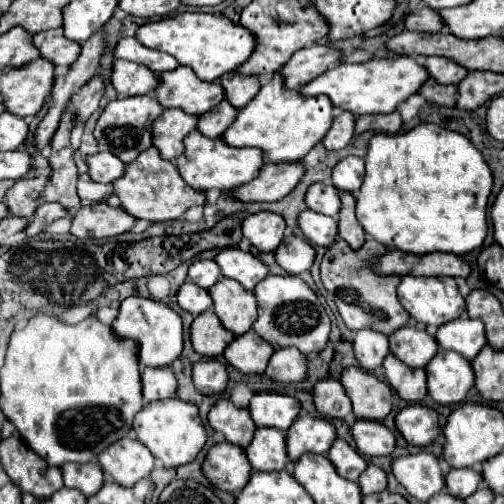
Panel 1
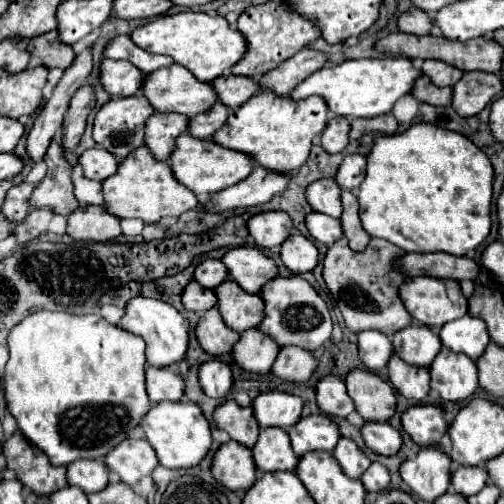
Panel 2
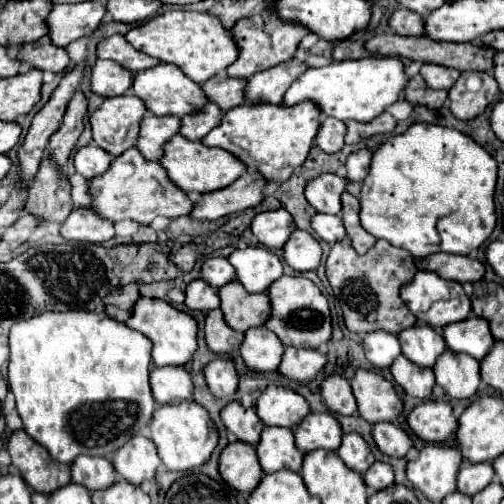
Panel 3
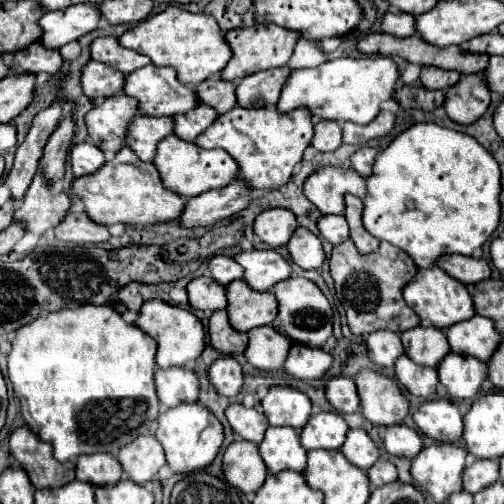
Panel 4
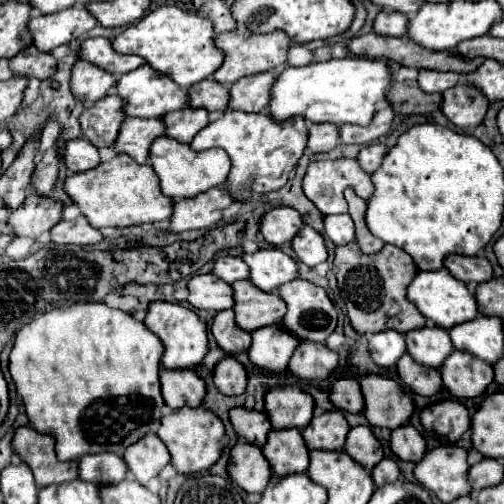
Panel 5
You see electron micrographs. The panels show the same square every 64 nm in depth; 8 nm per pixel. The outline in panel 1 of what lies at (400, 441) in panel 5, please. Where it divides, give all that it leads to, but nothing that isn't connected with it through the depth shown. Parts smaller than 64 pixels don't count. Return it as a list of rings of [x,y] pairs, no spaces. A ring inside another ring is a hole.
[[[358,420],[352,426],[352,436],[358,450],[368,456],[388,456],[396,446],[394,432],[374,420]]]

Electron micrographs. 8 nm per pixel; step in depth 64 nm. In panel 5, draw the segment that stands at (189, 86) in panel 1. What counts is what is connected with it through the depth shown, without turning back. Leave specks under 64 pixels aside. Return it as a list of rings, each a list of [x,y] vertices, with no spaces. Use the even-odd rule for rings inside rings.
[[[148,64],[122,74],[116,80],[116,92],[126,100],[124,114],[138,118],[160,118],[172,110],[180,110],[178,106],[186,106],[188,102],[186,90],[166,80],[166,76],[152,72]]]

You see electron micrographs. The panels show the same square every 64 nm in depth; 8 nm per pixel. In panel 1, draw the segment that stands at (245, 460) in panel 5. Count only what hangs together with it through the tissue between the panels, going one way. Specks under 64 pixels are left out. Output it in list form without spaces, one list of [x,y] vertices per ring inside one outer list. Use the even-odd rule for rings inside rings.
[[[222,442],[210,448],[202,470],[216,488],[238,494],[248,484],[252,466],[248,464],[244,448]]]

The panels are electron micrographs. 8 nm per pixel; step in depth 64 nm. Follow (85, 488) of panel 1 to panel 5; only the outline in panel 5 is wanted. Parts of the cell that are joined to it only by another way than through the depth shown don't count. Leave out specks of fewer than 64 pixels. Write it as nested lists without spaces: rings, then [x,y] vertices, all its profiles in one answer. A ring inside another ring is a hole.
[[[102,452],[100,456],[80,458],[80,478],[100,486],[112,486],[126,478],[126,464],[120,456],[112,452]]]

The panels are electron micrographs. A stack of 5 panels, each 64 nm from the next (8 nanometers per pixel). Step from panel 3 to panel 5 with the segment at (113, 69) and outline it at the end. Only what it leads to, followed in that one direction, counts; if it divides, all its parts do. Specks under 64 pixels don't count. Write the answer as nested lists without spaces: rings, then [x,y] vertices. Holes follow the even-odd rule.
[[[78,60],[72,66],[72,76],[70,76],[72,96],[88,106],[106,96],[112,84],[116,84],[116,78],[108,72],[100,72],[100,68],[96,68],[94,64],[84,64],[84,60]]]

